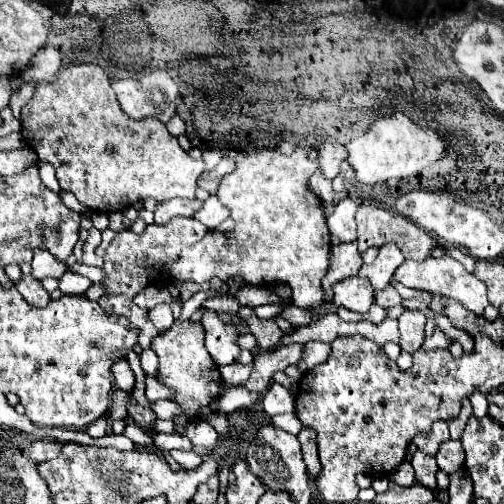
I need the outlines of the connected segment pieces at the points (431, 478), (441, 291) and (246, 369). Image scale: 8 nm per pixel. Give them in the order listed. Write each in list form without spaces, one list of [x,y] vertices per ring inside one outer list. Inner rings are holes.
[[[415,451],[411,455],[411,465],[415,469],[415,479],[417,483],[429,487],[431,491],[437,489],[437,481],[435,481],[435,473],[439,470],[435,457],[423,453],[423,451]]]
[[[445,255],[445,257],[433,257],[433,259],[427,259],[423,263],[411,263],[411,261],[405,261],[395,273],[403,273],[401,275],[401,283],[405,287],[413,287],[413,289],[425,289],[429,293],[435,293],[435,295],[445,295],[445,297],[451,297],[455,301],[459,301],[461,305],[465,305],[469,311],[473,311],[477,317],[483,315],[485,307],[489,305],[489,299],[487,299],[487,285],[483,281],[479,281],[473,273],[465,271],[465,267]],[[411,273],[411,275],[407,275]]]
[[[243,351],[241,359],[237,363],[227,365],[227,367],[219,367],[219,371],[221,371],[225,385],[243,385],[251,377],[251,371],[253,371],[251,367],[253,367],[253,353]]]

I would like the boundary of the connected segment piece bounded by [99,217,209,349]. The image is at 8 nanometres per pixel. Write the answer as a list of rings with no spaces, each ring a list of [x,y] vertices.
[[[175,217],[167,225],[149,225],[143,235],[137,235],[137,233],[125,229],[107,247],[105,265],[103,265],[103,271],[107,273],[107,279],[103,283],[105,285],[105,295],[99,299],[99,305],[107,313],[119,313],[119,315],[131,319],[131,323],[135,323],[135,327],[139,327],[137,343],[141,345],[141,349],[147,349],[151,345],[153,337],[159,335],[159,331],[151,323],[147,311],[139,309],[133,303],[133,297],[141,289],[145,289],[149,283],[151,285],[161,283],[165,287],[171,259],[175,259],[175,255],[179,255],[185,247],[191,247],[193,243],[201,241],[207,235],[207,231],[209,229],[193,217]]]

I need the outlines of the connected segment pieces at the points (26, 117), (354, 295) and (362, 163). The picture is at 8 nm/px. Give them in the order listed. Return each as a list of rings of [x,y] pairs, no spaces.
[[[95,63],[63,67],[53,83],[39,83],[31,103],[23,107],[21,135],[39,159],[49,161],[55,167],[55,177],[61,189],[71,191],[81,205],[99,213],[123,211],[149,197],[157,203],[175,197],[195,199],[197,179],[203,173],[203,161],[197,161],[187,151],[183,151],[177,143],[177,137],[173,137],[159,119],[131,119],[121,113],[107,73]]]
[[[363,277],[343,279],[333,285],[333,305],[335,307],[345,307],[349,311],[365,313],[373,303],[375,303],[373,287]]]
[[[391,109],[387,117],[379,117],[361,139],[355,139],[347,145],[349,165],[355,169],[361,183],[385,183],[389,179],[419,177],[423,169],[431,167],[445,157],[449,141],[443,139],[435,129],[421,127],[411,121],[403,111]]]

